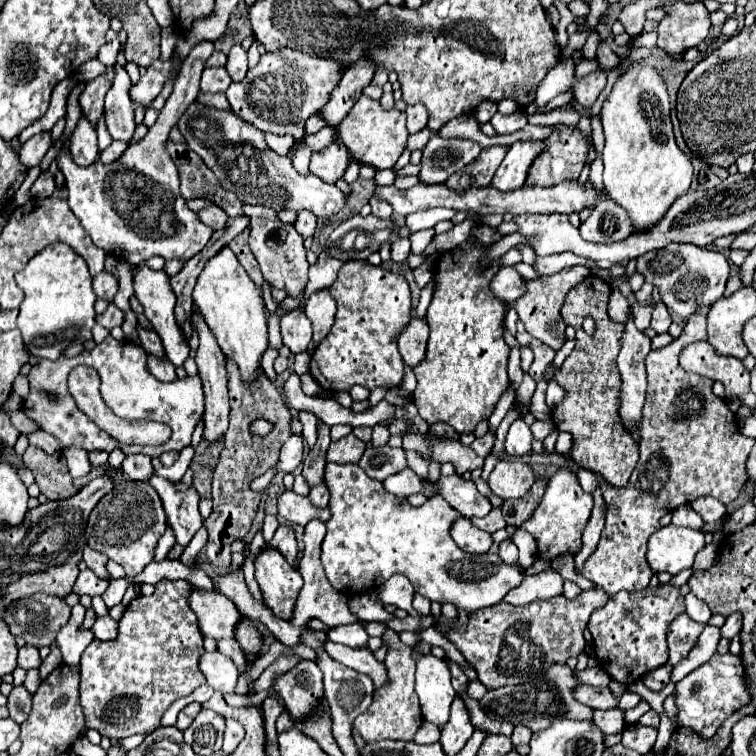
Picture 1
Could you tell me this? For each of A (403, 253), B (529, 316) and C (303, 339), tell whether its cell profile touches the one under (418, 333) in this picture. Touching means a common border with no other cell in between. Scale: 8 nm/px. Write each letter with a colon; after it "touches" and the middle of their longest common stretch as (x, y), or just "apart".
A: apart
B: apart
C: apart

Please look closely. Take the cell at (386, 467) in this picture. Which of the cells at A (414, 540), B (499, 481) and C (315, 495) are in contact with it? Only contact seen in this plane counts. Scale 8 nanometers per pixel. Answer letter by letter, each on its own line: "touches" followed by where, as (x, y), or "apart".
A: touches (368, 475)
B: apart
C: apart

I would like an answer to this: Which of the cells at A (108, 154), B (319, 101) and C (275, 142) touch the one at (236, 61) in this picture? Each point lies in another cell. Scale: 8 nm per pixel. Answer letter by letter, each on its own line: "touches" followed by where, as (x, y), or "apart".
A: apart
B: touches (243, 79)
C: apart

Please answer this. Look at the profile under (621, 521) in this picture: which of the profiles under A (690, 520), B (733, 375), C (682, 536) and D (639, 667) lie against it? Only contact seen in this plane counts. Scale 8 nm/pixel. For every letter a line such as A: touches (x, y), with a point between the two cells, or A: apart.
A: touches (679, 505)
B: touches (689, 371)
C: touches (646, 551)
D: touches (628, 590)

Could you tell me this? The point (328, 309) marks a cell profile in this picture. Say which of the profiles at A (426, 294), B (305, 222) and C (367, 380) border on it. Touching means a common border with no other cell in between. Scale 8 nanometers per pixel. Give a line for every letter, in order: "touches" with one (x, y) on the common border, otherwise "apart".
A: apart
B: apart
C: touches (334, 316)

